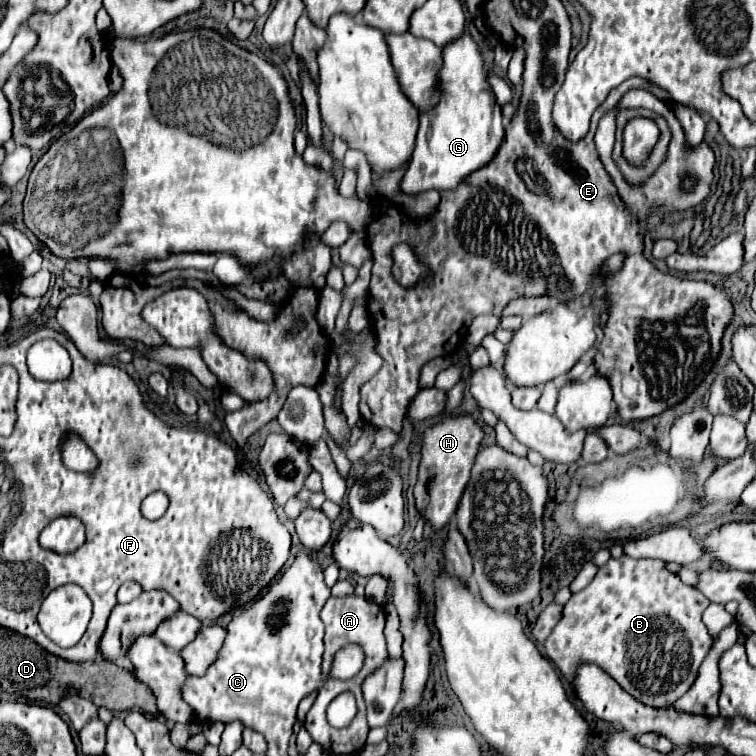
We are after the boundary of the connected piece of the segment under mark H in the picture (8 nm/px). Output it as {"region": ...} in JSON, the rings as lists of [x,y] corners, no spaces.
{"region":[[[444,416],[438,424],[426,430],[422,446],[422,462],[418,470],[418,482],[414,486],[416,506],[422,516],[426,516],[434,528],[446,526],[454,516],[458,500],[470,480],[470,468],[474,456],[478,454],[484,430],[470,416]]]}

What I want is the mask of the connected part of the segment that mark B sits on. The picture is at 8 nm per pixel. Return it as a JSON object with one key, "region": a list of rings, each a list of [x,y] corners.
{"region":[[[622,556],[620,560],[612,558],[584,590],[564,604],[562,620],[544,642],[544,650],[568,684],[574,682],[574,672],[580,664],[596,664],[642,704],[668,708],[690,690],[700,664],[714,646],[714,638],[710,638],[710,632],[702,622],[702,612],[708,604],[708,598],[696,588],[686,586],[674,572],[668,572],[660,560],[634,560],[628,556]]]}

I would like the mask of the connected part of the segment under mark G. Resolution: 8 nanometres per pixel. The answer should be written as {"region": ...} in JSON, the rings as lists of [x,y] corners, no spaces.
{"region":[[[462,34],[458,42],[442,48],[442,66],[438,70],[440,100],[430,110],[420,110],[416,148],[400,184],[402,192],[416,194],[430,188],[456,188],[462,178],[482,168],[496,154],[504,138],[504,124],[500,106],[480,74],[486,74],[484,58],[470,34]]]}

